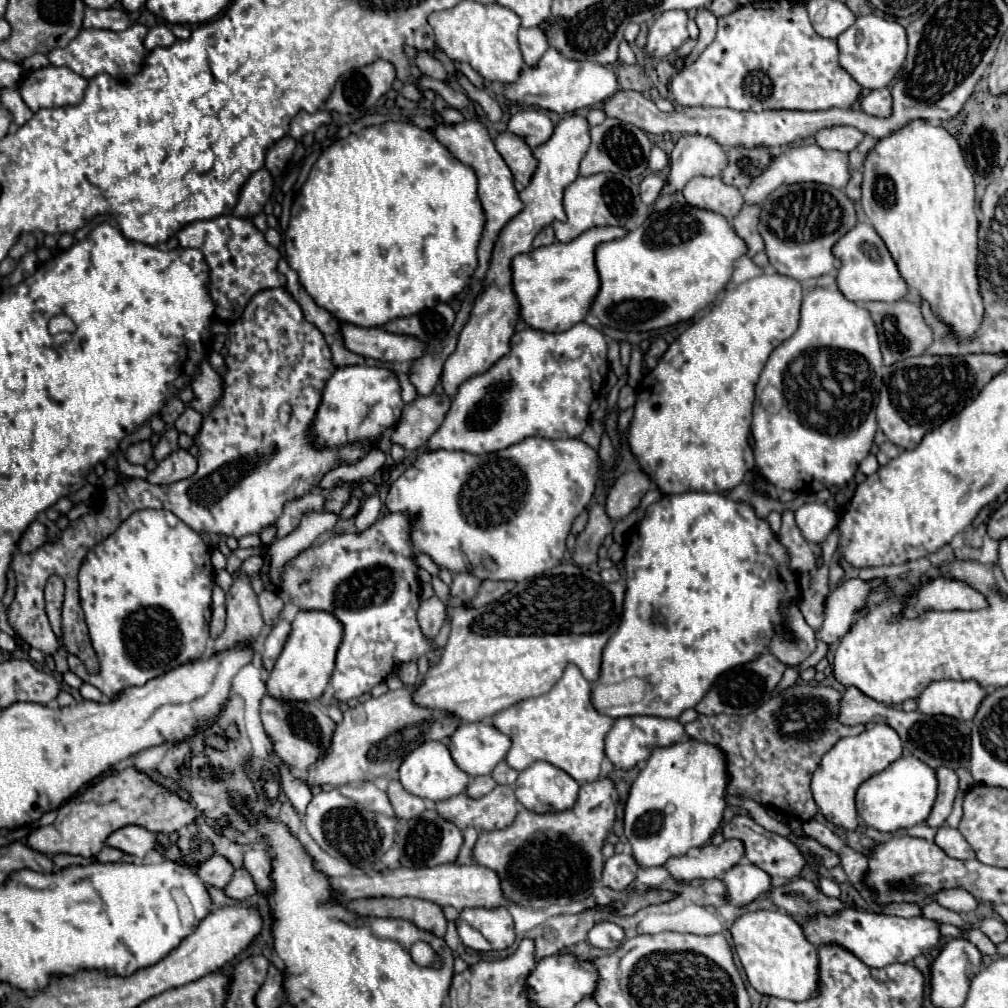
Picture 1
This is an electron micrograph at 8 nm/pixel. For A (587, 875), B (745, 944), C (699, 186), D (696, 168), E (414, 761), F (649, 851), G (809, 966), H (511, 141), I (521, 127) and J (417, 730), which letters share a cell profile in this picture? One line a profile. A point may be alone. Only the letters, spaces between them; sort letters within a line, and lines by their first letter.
A
B G
C
D
E
F
H
I
J

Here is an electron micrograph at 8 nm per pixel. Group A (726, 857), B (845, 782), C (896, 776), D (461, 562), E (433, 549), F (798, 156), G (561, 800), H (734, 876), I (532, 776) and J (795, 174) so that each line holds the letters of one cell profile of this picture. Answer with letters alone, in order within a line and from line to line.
A
B
C
D E
F J
G I
H

